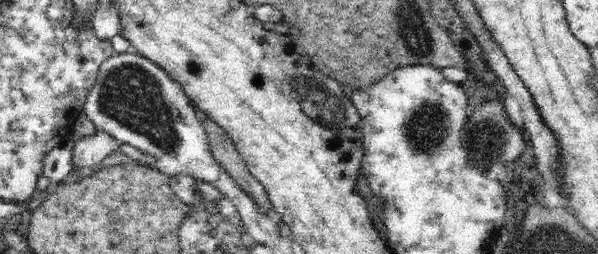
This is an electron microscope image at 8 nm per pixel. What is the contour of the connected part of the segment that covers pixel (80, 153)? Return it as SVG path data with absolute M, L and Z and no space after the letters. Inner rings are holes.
M97 130L94 134L75 140L72 151L72 164L74 169L96 168L113 151L118 151L121 143L114 140L104 130Z

